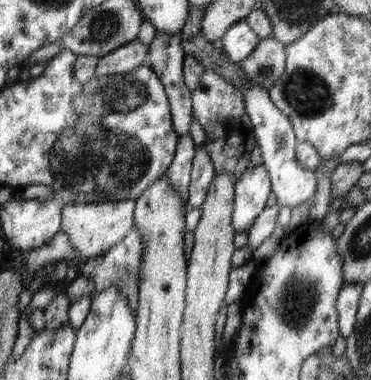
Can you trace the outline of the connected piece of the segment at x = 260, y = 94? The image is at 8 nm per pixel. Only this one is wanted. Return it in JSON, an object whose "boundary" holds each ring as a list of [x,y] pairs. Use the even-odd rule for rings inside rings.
{"boundary":[[[253,82],[236,87],[245,100],[245,112],[252,123],[252,133],[261,151],[262,164],[267,168],[273,195],[283,207],[297,207],[314,197],[319,181],[314,170],[307,169],[296,156],[296,138],[292,123],[271,101],[268,90]]]}

